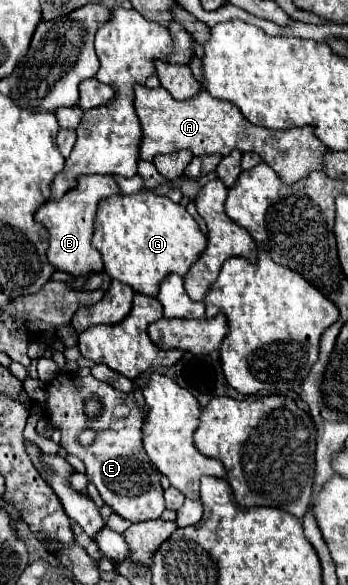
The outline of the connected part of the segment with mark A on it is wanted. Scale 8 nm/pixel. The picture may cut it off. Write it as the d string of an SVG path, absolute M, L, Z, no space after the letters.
M137 84L135 92L135 112L143 128L143 140L139 146L141 160L151 162L157 154L167 154L175 150L193 150L195 156L215 152L225 156L237 148L241 152L257 152L263 162L281 176L285 184L301 180L311 170L321 170L321 154L327 150L327 146L313 134L311 126L287 130L253 126L247 118L243 118L241 110L235 104L213 98L207 90L201 90L197 96L183 102L175 100L163 86L147 88Z

